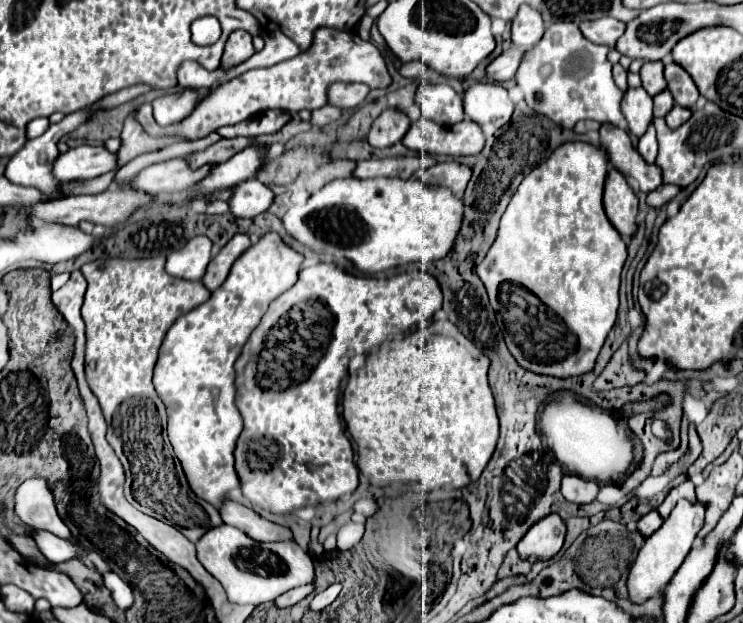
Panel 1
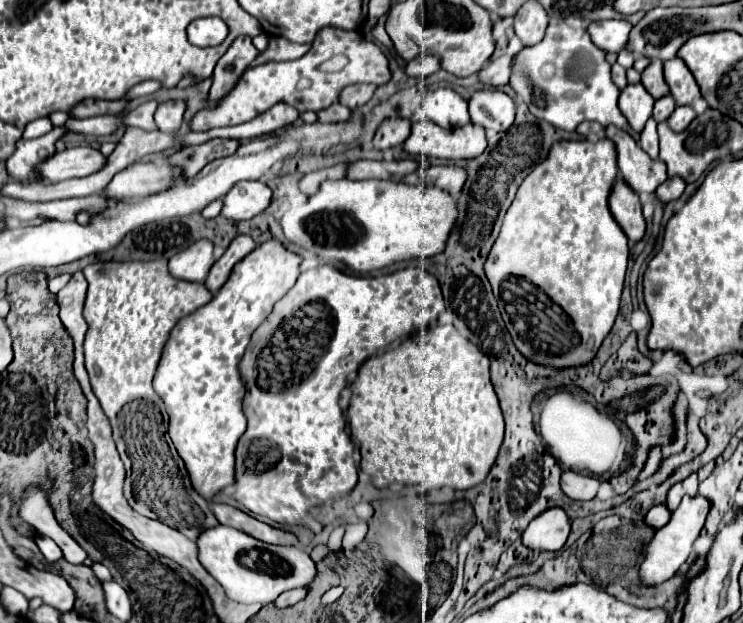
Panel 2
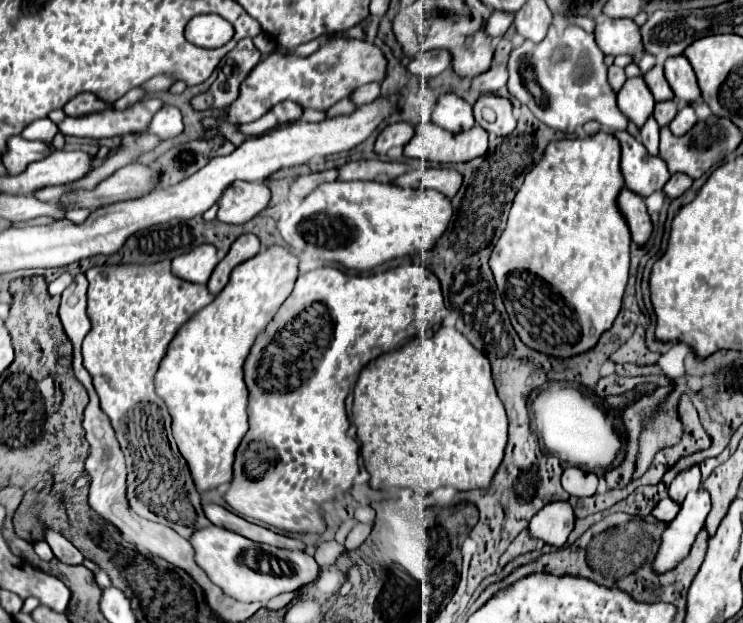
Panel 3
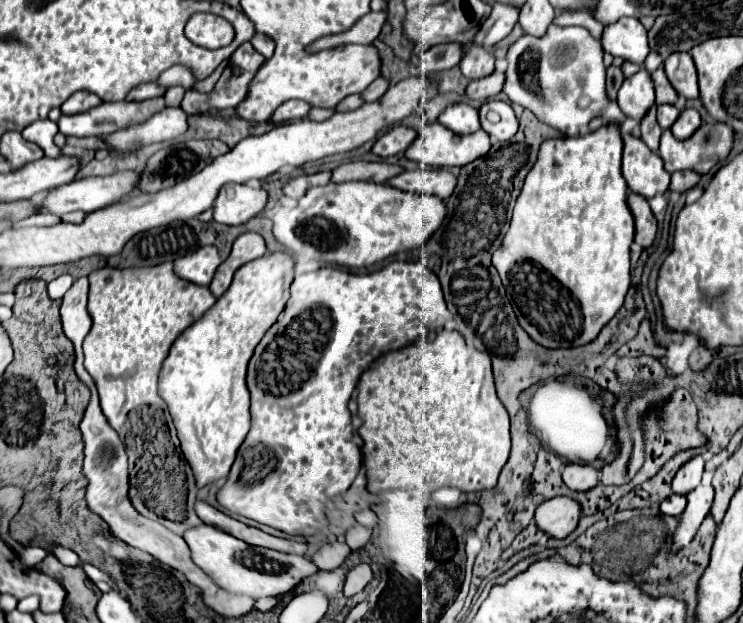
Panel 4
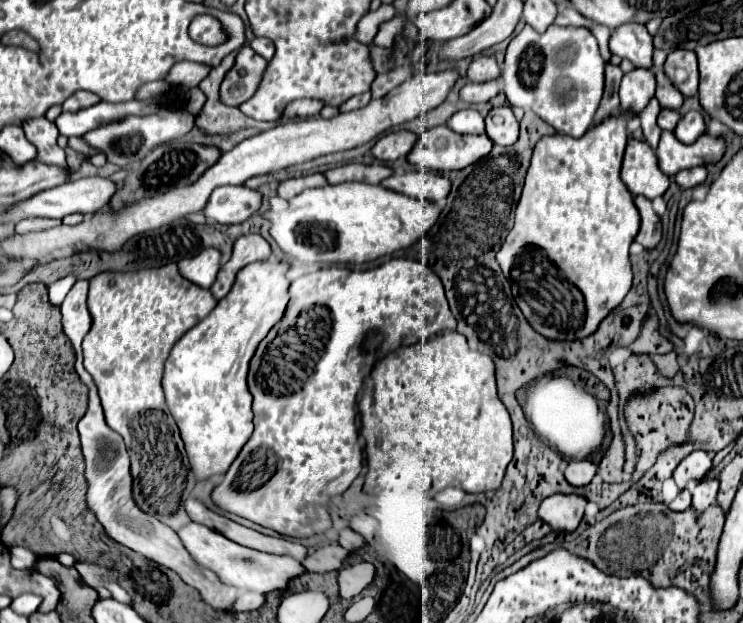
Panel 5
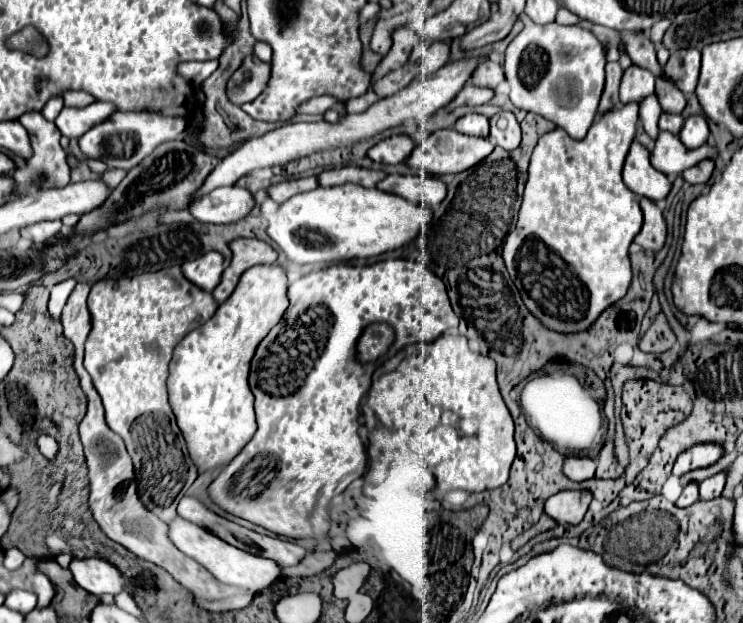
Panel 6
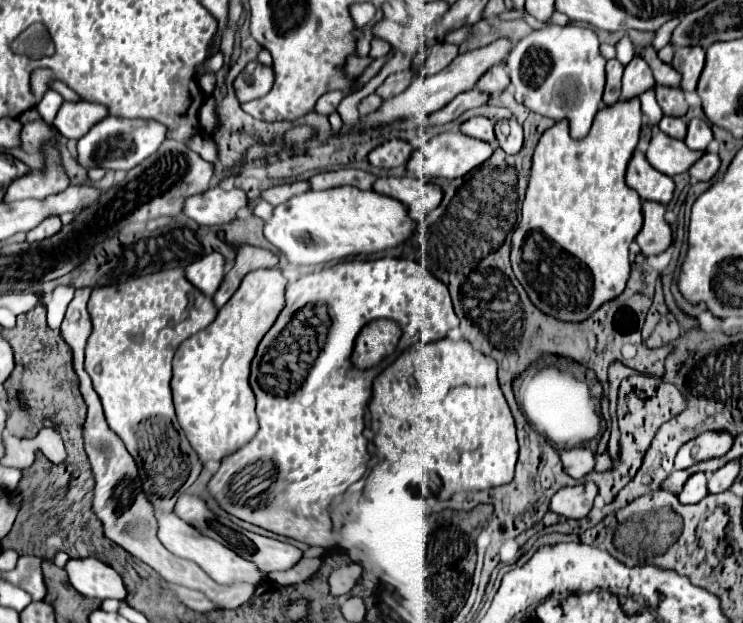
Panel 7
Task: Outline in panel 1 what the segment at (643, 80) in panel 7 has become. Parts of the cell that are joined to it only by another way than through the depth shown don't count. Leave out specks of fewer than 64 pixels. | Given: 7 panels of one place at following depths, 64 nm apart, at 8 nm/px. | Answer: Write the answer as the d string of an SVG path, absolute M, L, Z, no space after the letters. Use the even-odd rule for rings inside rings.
M628 88L620 102L622 114L628 120L630 132L642 136L652 122L652 98L644 88Z

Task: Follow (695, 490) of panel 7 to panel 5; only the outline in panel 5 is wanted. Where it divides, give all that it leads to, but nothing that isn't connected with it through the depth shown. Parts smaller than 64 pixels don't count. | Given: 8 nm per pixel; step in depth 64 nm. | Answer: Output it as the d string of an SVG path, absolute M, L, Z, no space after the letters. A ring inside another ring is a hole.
M684 488L684 490L680 492L680 496L678 496L674 502L670 502L668 506L670 506L672 510L676 510L676 512L682 512L682 510L686 510L690 504L692 504L692 494L690 494L688 488Z

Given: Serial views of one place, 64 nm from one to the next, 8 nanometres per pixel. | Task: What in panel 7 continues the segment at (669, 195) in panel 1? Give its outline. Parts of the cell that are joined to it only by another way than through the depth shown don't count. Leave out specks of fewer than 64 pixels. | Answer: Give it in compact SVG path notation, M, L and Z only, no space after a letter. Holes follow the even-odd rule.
M706 152L688 172L692 176L692 180L710 180L720 168L720 156L718 154L712 154L712 152Z

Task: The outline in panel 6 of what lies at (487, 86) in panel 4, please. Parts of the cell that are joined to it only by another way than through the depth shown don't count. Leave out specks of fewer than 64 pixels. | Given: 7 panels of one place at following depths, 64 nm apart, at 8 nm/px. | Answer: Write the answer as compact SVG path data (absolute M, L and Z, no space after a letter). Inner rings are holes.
M466 84L464 88L462 88L462 92L444 108L444 112L446 114L450 114L454 108L458 108L458 106L480 106L480 104L486 104L486 102L490 102L490 98L494 96L494 90L490 90L490 88L476 88L476 86L472 86L472 84Z

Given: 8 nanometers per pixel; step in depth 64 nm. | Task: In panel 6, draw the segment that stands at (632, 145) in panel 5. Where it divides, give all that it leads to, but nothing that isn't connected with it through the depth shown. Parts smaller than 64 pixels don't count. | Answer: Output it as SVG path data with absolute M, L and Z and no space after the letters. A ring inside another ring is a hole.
M634 142L628 152L622 178L634 194L650 200L664 200L672 190L670 180L652 168L648 160L648 148L638 142Z

